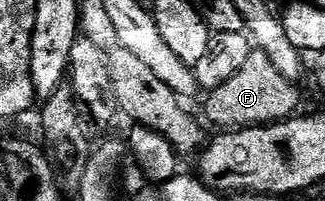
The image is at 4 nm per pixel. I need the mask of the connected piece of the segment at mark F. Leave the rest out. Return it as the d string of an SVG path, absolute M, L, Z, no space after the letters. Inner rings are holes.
M254 49L242 69L238 69L226 85L218 85L218 89L207 92L203 118L217 123L220 129L255 127L293 118L298 111L296 106L300 103L300 95L292 87L295 87L293 80L282 77L278 69L274 69L270 57Z

